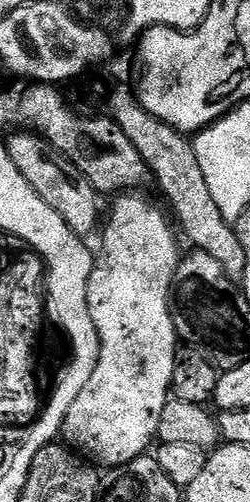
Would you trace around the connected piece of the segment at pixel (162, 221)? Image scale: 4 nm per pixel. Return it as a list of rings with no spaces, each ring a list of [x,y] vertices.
[[[141,195],[118,196],[109,213],[109,222],[105,225],[101,257],[99,253],[87,287],[87,303],[101,341],[101,354],[90,381],[67,411],[63,428],[64,444],[101,467],[131,463],[148,450],[145,448],[149,444],[154,444],[163,407],[171,400],[179,348],[171,312],[171,282],[179,260],[177,241],[169,226],[170,218],[165,218],[147,198],[137,196]]]

